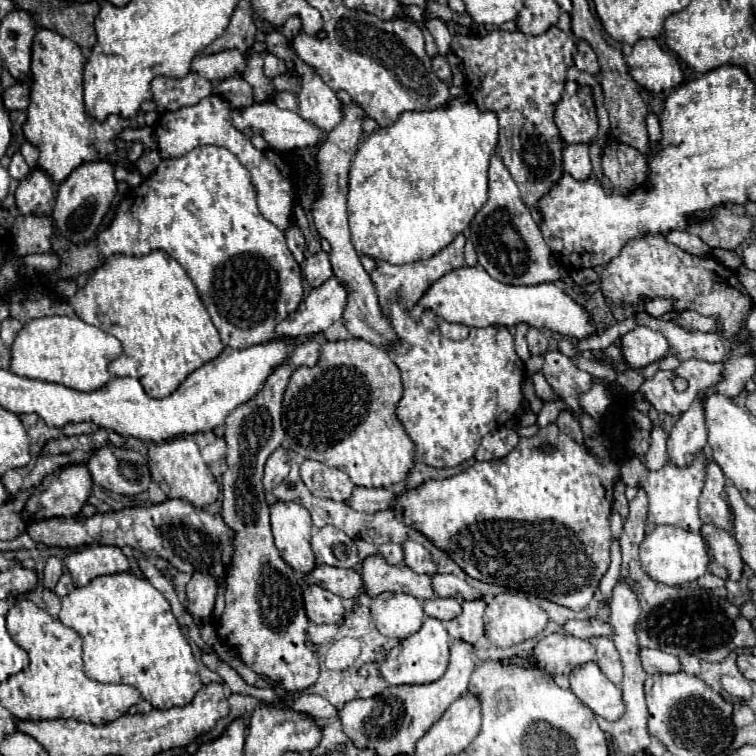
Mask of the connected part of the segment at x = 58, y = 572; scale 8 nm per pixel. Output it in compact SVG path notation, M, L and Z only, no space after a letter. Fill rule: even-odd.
M56 556L48 558L48 562L44 566L44 586L48 590L54 590L58 578L62 576L62 572L64 572L64 562L60 558L56 558Z

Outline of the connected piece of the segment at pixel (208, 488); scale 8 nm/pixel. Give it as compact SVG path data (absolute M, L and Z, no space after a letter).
M172 438L160 444L150 444L148 446L148 468L150 468L152 482L158 484L168 498L180 498L180 500L190 502L196 508L204 508L216 502L220 494L220 488L214 476L210 474L206 462L202 460L196 442L190 438Z

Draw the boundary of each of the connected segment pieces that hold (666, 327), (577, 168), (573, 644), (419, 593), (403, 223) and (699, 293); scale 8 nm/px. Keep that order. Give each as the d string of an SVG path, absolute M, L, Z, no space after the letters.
M634 312L632 316L638 326L646 326L650 330L660 332L668 344L670 350L666 356L676 356L680 362L682 360L706 360L706 362L724 362L726 360L726 348L724 340L720 334L706 334L698 330L686 330L678 326L676 322L656 318L648 312Z
M588 144L564 146L564 172L576 180L588 180L592 176L592 164L588 158Z
M550 634L536 644L534 660L552 676L570 674L576 666L596 660L596 650L590 640L570 634Z
M380 554L370 556L362 562L364 592L368 596L378 596L382 592L402 592L420 600L434 598L432 576L422 576L406 566L390 566Z
M454 98L448 106L432 112L404 112L396 124L374 130L358 148L350 166L348 222L352 244L358 254L390 264L426 260L446 248L488 200L488 162L498 142L498 118L482 112L468 98Z
M646 234L628 240L620 254L612 258L606 268L602 268L600 282L602 292L610 304L636 304L642 296L670 296L676 300L676 312L696 310L706 316L718 316L722 322L724 336L738 334L754 306L736 272L728 270L714 258L692 256L680 250L678 246L670 244L662 234Z

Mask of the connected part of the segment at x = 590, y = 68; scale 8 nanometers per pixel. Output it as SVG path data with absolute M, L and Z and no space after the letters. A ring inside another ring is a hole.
M578 40L578 50L576 50L576 56L574 56L574 64L576 64L578 70L584 70L592 76L598 76L598 72L600 72L596 54L586 40Z

